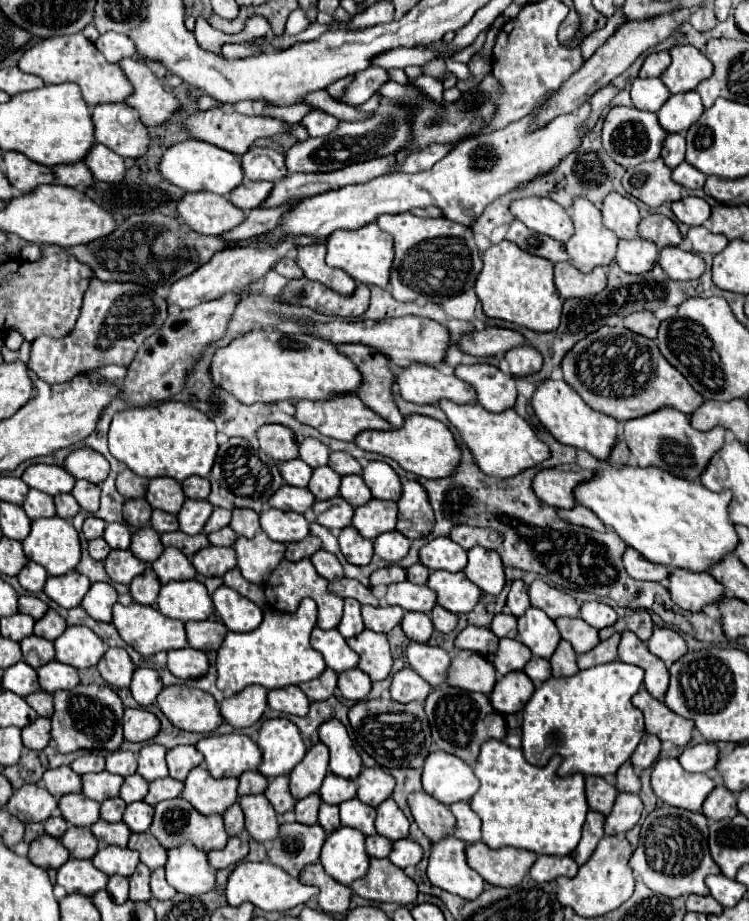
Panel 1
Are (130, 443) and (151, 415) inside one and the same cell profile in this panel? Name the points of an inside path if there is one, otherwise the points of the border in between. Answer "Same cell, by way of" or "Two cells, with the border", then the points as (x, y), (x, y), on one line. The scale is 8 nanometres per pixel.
Same cell, by way of (135, 427)

